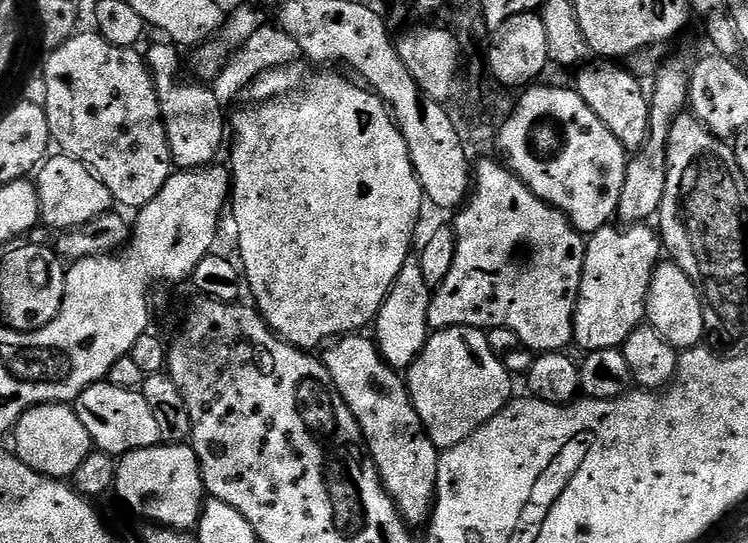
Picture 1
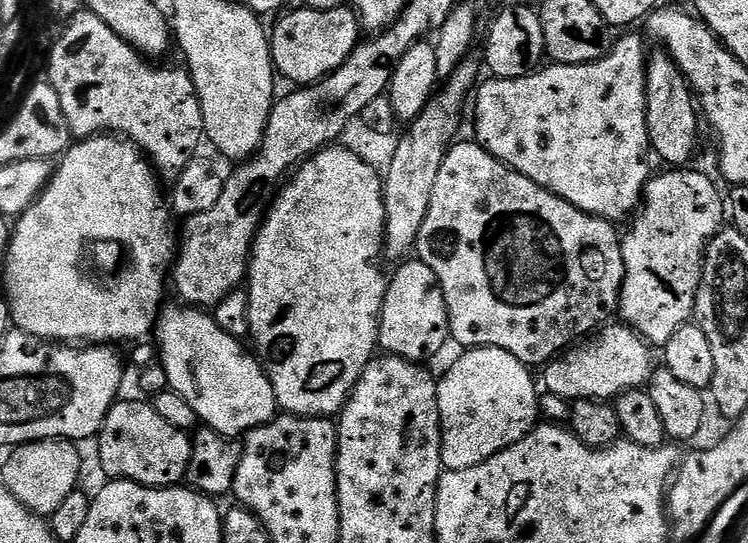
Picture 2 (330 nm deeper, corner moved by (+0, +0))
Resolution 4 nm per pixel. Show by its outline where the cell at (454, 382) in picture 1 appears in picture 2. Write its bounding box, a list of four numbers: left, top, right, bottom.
[437,348,541,472]

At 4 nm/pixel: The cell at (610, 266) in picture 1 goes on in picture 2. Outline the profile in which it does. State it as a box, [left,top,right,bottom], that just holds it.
[618,170,726,346]

